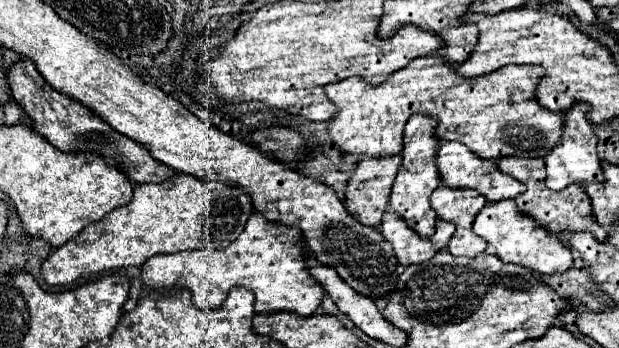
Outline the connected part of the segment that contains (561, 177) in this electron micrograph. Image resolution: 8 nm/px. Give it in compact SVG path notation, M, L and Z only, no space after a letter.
M585 102L575 104L571 110L565 112L563 138L545 156L545 166L547 166L545 184L551 190L563 190L563 188L567 188L571 184L583 184L583 182L603 182L601 160L597 156L597 136L593 132L593 124L587 120L587 112L591 112L591 106L585 104Z

